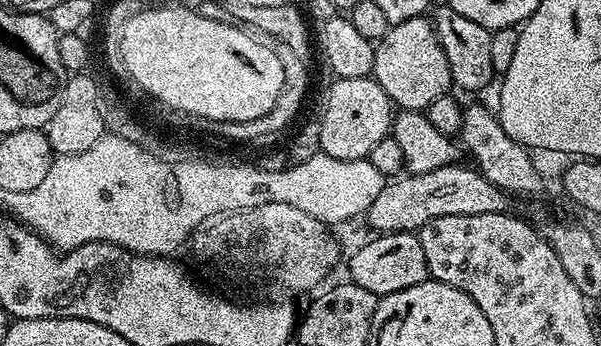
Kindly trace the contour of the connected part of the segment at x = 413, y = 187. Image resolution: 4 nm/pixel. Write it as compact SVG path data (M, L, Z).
M451 165L432 169L432 173L409 173L394 177L376 196L376 201L367 209L364 219L370 222L371 232L388 231L417 232L436 217L456 217L472 213L500 213L506 211L508 196L488 177L484 177L473 166Z

